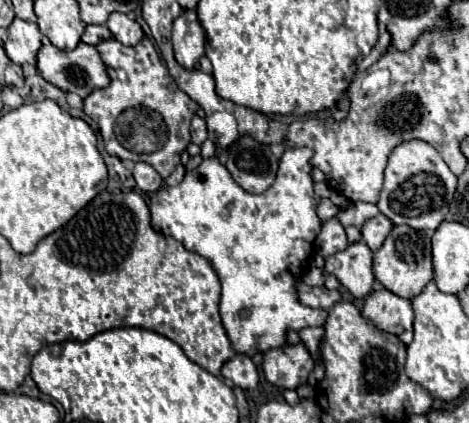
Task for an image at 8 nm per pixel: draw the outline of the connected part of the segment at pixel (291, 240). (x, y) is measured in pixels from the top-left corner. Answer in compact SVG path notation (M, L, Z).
M285 149L279 171L273 185L261 193L253 195L243 191L225 165L219 163L217 157L203 159L203 163L187 171L183 181L175 187L163 185L153 197L150 197L149 208L151 223L155 229L161 229L165 235L181 241L187 251L199 253L205 257L221 281L221 299L219 313L225 325L225 331L233 343L237 353L255 355L265 353L269 349L279 349L287 345L289 331L301 331L305 327L321 327L327 321L325 309L311 309L299 303L297 281L307 269L309 259L315 253L313 241L321 231L321 219L315 213L315 197L313 197L313 179L311 179L311 149Z

